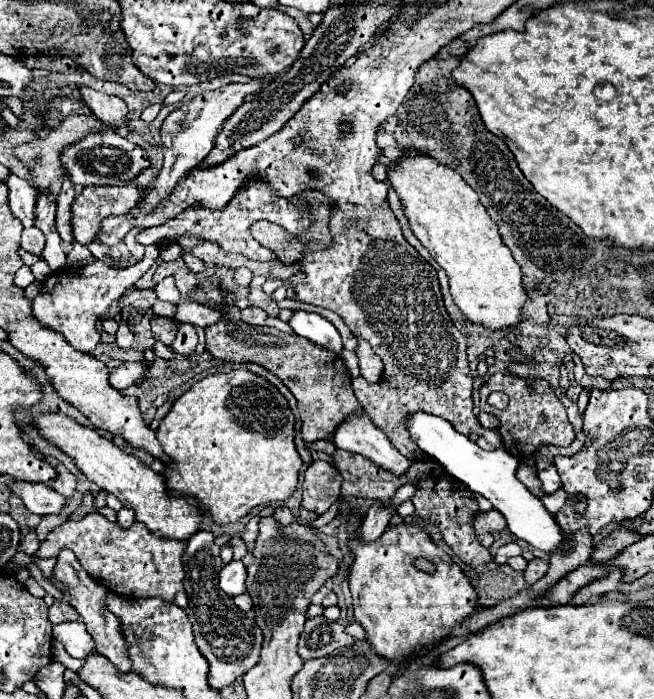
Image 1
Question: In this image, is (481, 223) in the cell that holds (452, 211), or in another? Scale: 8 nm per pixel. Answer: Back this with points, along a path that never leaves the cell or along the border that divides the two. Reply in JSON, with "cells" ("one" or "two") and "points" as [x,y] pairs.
{"cells":"one","points":[[461,224]]}

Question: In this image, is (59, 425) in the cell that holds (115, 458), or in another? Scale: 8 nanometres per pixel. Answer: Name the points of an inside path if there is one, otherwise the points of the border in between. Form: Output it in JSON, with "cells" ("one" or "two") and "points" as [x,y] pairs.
{"cells":"one","points":[[85,448]]}

